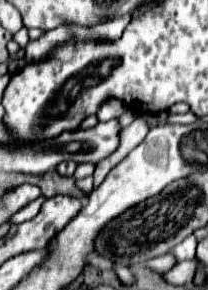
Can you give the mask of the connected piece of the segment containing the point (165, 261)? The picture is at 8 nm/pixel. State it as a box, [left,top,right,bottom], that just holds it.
[146,254,174,274]

